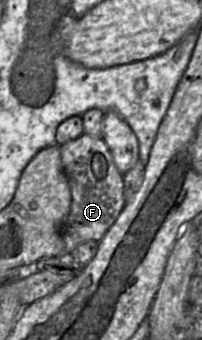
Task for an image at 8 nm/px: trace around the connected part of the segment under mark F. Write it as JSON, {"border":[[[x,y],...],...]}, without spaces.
{"border":[[[83,133],[79,138],[60,145],[61,162],[68,178],[72,202],[61,233],[66,254],[87,241],[99,242],[114,224],[125,206],[123,175],[101,137]]]}

